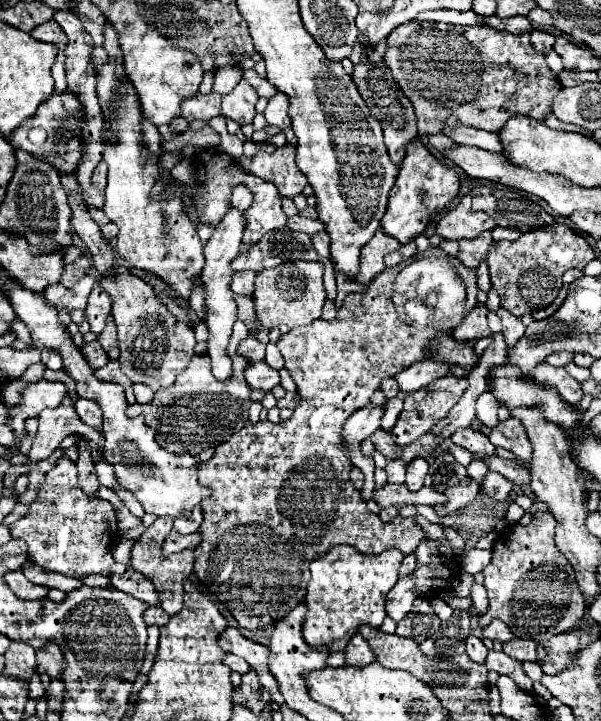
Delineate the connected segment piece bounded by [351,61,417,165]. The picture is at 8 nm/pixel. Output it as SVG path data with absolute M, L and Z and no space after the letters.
M385 61L381 63L357 63L353 67L353 83L357 85L359 95L365 99L367 107L371 107L371 115L381 123L383 127L383 135L385 135L385 145L387 151L391 155L393 163L401 163L405 157L405 145L417 135L417 119L413 113L413 105L411 101L405 97L405 93L399 89L399 85L395 83L391 69L385 65Z

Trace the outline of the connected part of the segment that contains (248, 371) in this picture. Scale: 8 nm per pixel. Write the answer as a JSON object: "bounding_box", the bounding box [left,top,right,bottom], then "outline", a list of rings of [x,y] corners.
{"bounding_box":[245,361,281,391],"outline":[[[257,361],[257,363],[249,363],[245,367],[245,379],[249,383],[249,387],[253,389],[263,389],[263,391],[271,391],[275,385],[279,385],[281,377],[279,371],[269,367],[265,361]]]}

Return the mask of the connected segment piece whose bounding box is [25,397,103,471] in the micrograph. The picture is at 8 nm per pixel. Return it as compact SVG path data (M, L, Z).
M67 397L57 409L45 409L39 414L37 433L33 437L33 447L27 453L27 463L25 463L29 471L37 469L37 463L41 459L51 457L51 453L59 447L59 443L71 433L79 433L85 439L91 439L103 451L103 435L87 427L79 419L71 399Z

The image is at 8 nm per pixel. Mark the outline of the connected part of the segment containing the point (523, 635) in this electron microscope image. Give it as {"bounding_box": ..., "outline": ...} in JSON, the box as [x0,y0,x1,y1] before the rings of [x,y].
{"bounding_box":[479,511,585,641],"outline":[[[547,511],[545,519],[539,519],[527,527],[519,523],[511,523],[505,527],[505,531],[497,537],[493,545],[493,559],[483,569],[485,575],[485,589],[489,597],[489,609],[479,615],[479,627],[485,629],[493,619],[501,619],[509,631],[519,639],[531,639],[531,641],[547,641],[557,633],[571,631],[579,627],[583,615],[585,615],[585,599],[577,589],[575,575],[571,571],[571,565],[563,557],[563,553],[555,547],[555,517]]]}

